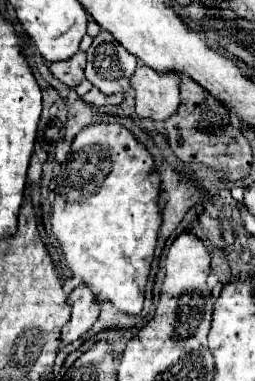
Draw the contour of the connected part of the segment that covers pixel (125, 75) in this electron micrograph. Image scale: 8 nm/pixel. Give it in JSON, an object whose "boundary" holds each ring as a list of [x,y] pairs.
{"boundary":[[[102,29],[86,51],[86,57],[86,79],[104,95],[130,91],[128,79],[134,73],[138,59],[132,57],[132,53],[112,37],[112,33]]]}

